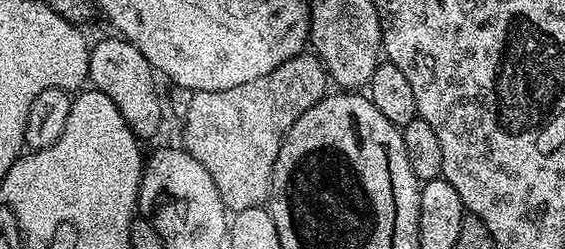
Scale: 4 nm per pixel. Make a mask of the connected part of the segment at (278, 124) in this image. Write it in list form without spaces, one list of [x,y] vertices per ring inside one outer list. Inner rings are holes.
[[[304,52],[285,60],[285,64],[273,68],[273,72],[257,76],[257,80],[249,80],[249,84],[237,84],[237,88],[224,90],[195,91],[193,100],[189,103],[189,112],[182,119],[182,145],[193,156],[193,160],[197,160],[197,164],[202,164],[205,172],[213,176],[213,184],[217,184],[217,192],[221,194],[221,200],[228,211],[262,206],[270,199],[275,161],[289,128],[293,128],[297,119],[306,110],[313,108],[313,104],[322,100],[328,90],[329,79],[323,63],[314,53]]]

